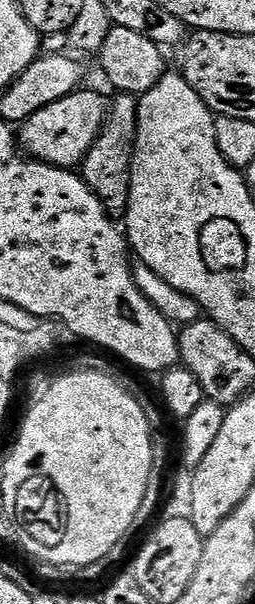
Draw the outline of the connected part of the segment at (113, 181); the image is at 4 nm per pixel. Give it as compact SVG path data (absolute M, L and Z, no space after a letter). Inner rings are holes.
M121 94L116 97L118 100L114 102L112 101L111 107L107 112L107 119L105 124L101 128L101 133L99 134L99 138L93 143L91 146L91 150L85 156L84 164L80 165L79 172L80 175L84 176L85 181L87 182L87 186L92 190L92 192L97 195L101 201L103 202L103 206L106 210L109 211L110 216L114 218L121 218L125 215L125 207L129 204L129 183L131 182L131 174L133 173L133 144L137 140L137 102L138 97L130 96L128 94Z

